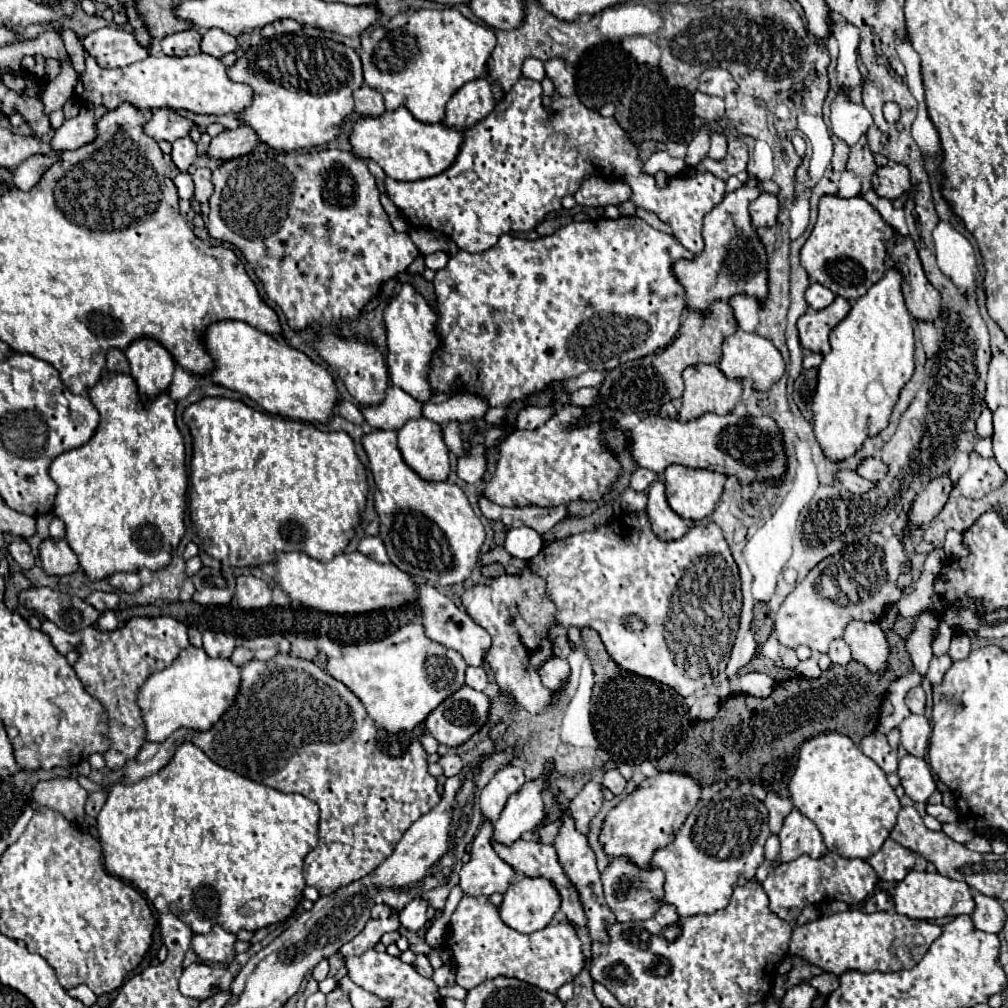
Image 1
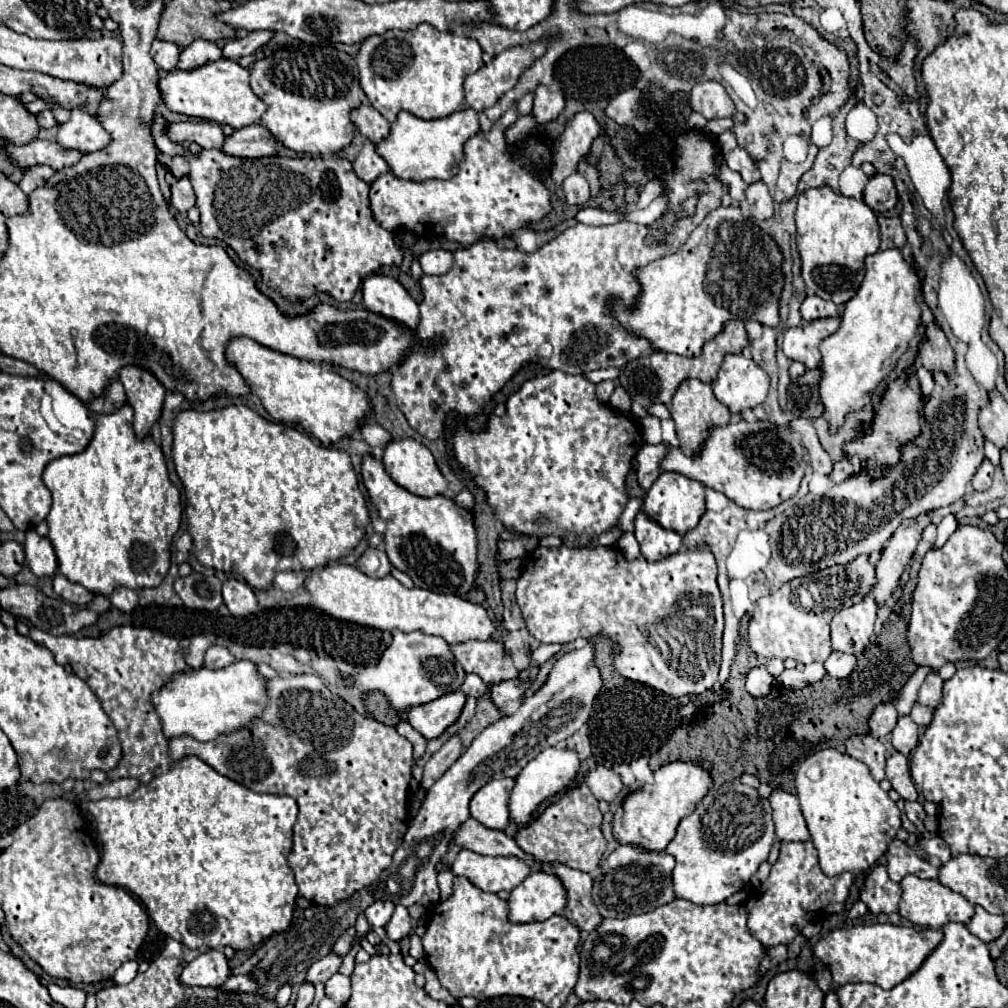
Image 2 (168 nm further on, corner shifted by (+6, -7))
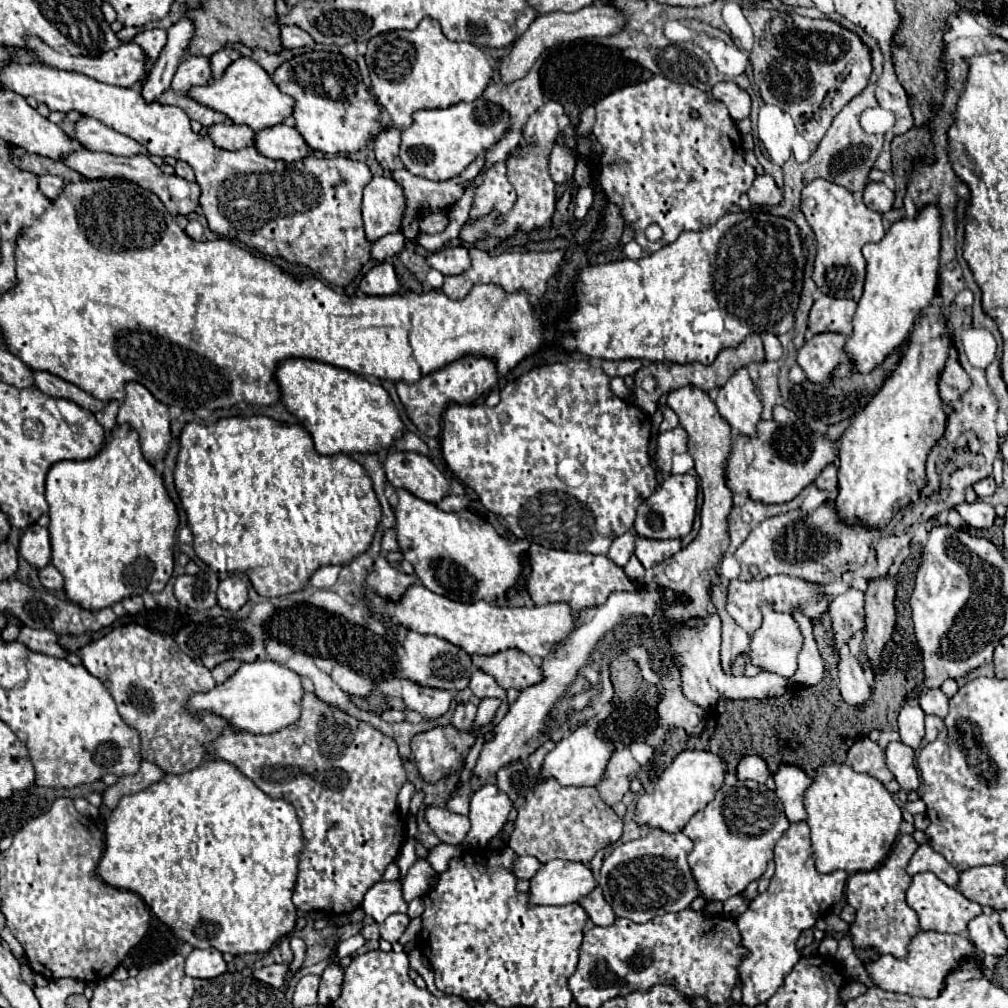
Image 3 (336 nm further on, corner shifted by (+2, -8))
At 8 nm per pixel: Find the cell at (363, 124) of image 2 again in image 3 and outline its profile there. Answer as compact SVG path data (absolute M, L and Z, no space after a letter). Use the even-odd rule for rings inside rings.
M387 126L383 128L375 140L373 140L373 148L375 148L375 156L379 160L379 164L389 172L389 170L397 170L403 168L401 160L399 160L399 130L395 126Z

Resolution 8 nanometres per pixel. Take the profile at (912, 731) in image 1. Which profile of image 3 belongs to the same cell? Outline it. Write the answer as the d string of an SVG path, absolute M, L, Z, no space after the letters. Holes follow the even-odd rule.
M903 706L899 712L899 734L901 734L901 742L911 746L913 750L919 750L921 740L925 736L925 728L923 728L923 718L925 712L919 706Z

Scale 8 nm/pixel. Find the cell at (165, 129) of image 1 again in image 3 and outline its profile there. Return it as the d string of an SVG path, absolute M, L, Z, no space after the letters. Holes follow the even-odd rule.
M217 124L207 128L207 136L217 148L223 150L241 150L245 146L253 144L255 132L249 126L237 126L237 124Z

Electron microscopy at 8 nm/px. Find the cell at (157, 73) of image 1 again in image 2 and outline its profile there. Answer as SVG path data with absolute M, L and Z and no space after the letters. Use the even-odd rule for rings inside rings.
M219 59L193 71L173 69L167 73L167 77L159 79L159 89L167 109L175 113L185 113L189 117L225 123L233 129L257 123L267 111L267 105L249 87L249 69L231 59Z

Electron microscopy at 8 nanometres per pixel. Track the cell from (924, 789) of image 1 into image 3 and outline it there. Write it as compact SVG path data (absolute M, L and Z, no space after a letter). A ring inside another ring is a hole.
M891 742L885 750L887 768L899 782L899 786L909 792L919 788L919 772L915 768L915 752L903 742Z

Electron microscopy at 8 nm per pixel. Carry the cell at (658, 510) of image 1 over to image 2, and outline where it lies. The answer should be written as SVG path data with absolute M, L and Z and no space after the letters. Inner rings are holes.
M641 511L635 517L635 537L641 547L641 555L647 561L659 561L663 557L669 557L679 551L681 547L681 535L675 531L667 531L647 519L647 515Z

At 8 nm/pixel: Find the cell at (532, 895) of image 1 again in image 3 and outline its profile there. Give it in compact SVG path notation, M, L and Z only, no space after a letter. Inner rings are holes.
M551 860L531 878L531 906L563 906L579 902L595 888L591 870L579 862Z

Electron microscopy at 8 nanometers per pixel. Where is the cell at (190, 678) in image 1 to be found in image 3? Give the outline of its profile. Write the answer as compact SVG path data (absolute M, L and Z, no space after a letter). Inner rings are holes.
M273 660L243 662L239 670L227 678L223 684L215 684L213 690L197 692L187 702L187 712L191 714L215 714L221 716L237 732L251 734L271 734L277 732L299 718L299 702L303 696L303 686L299 674Z

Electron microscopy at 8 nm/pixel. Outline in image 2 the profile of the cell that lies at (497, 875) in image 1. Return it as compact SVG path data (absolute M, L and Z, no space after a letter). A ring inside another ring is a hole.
M467 849L459 851L451 869L487 893L511 891L531 873L529 865L519 857L485 857Z

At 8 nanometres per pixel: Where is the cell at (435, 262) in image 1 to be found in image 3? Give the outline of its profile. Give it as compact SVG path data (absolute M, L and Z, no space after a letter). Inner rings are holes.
M455 246L455 248L443 248L439 252L433 252L427 256L427 264L435 270L439 270L443 276L449 274L461 274L465 272L471 262L469 262L469 254L463 246Z

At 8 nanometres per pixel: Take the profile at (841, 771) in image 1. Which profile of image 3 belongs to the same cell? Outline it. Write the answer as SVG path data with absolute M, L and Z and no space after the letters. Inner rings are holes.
M829 764L817 768L815 782L805 792L805 810L809 814L807 824L811 828L811 842L815 850L815 868L823 874L831 874L835 870L845 870L847 874L855 874L861 870L873 870L889 856L895 838L901 826L901 808L893 800L893 796L885 790L885 786L869 774L859 774L847 764Z

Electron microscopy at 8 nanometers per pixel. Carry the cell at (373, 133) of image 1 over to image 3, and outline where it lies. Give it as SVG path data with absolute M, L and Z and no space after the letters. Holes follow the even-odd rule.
M479 98L479 108L461 102L445 110L417 110L413 112L413 124L401 132L401 160L415 176L449 180L459 176L477 154L487 152L507 132L507 126L507 112L485 98Z

